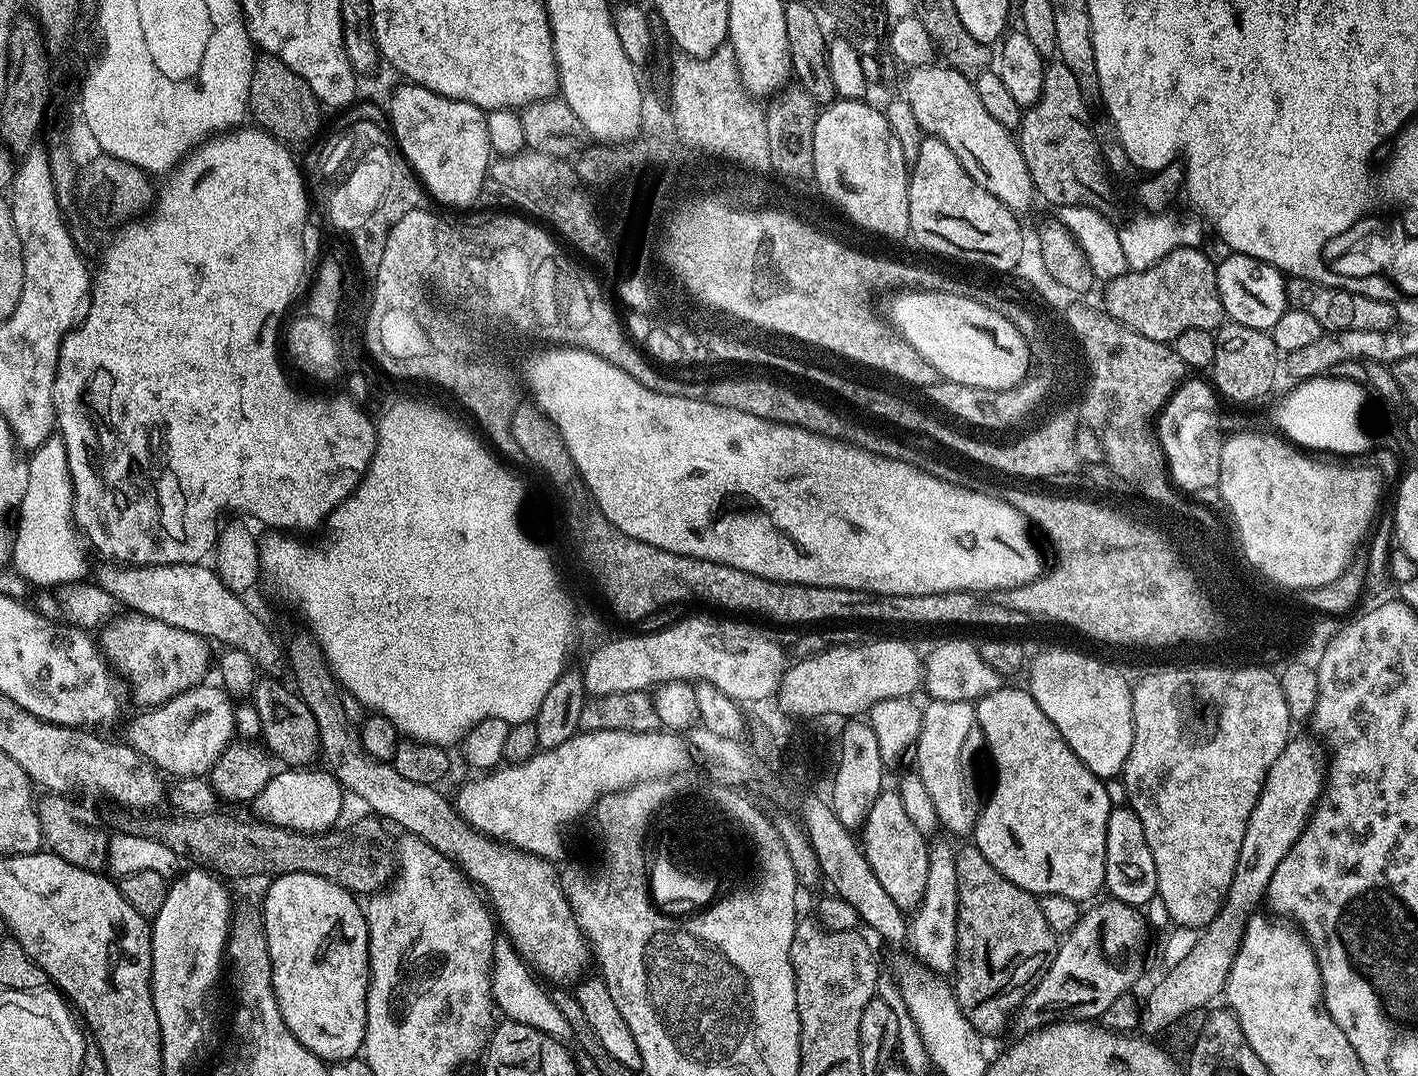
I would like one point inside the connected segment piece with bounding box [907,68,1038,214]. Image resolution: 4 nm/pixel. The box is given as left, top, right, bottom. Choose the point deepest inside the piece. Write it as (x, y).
(989, 152)

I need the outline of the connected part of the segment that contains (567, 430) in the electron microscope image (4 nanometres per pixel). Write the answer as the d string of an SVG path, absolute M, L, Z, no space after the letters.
M554 351L540 355L528 368L528 376L542 410L548 412L550 419L556 420L556 425L563 432L564 441L568 444L567 459L572 460L579 479L584 479L588 487L587 495L594 501L595 507L603 505L601 512L610 523L616 522L622 531L631 532L653 544L670 546L678 552L711 556L718 564L738 563L742 570L767 580L781 580L784 584L867 590L878 595L922 595L948 591L991 594L1000 589L1015 589L1017 584L1029 584L1042 571L1040 552L1032 545L1024 529L1026 517L1016 506L1003 503L999 496L968 496L966 489L952 488L953 481L937 479L935 475L921 471L917 465L899 463L890 456L873 454L865 448L849 446L843 440L819 436L793 424L775 424L772 420L763 420L727 403L714 406L694 398L658 394L629 380L624 372L609 366L604 360L584 352Z

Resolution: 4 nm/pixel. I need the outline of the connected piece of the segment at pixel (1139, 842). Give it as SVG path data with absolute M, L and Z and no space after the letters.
M1127 806L1113 807L1110 818L1106 822L1106 874L1104 875L1104 888L1107 895L1113 900L1133 906L1143 906L1151 900L1157 899L1158 874L1154 866L1154 854L1150 850L1150 842L1146 842L1146 830L1142 830L1142 822L1138 814Z

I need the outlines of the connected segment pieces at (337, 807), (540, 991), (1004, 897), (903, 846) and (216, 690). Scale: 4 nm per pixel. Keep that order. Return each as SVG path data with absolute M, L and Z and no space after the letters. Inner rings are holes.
M289 767L277 771L270 783L260 791L258 805L267 823L305 833L323 833L332 828L342 810L346 792L331 771L319 772L314 767Z
M497 933L492 951L492 999L497 1011L503 1013L507 1020L521 1022L522 1025L533 1026L548 1036L554 1037L563 1044L574 1036L574 1028L564 1016L551 996L538 984L531 967L520 955L509 939L507 933Z
M974 846L960 848L956 854L956 865L958 866L958 922L956 929L959 932L1006 932L1008 938L1002 940L1002 950L1008 956L1018 956L1032 960L1028 966L1028 972L1034 974L1036 962L1034 958L1051 960L1051 955L1057 952L1058 936L1050 930L1046 918L1042 914L1042 906L1039 899L1031 892L1022 890L1022 886L1014 886Z
M881 790L874 806L870 806L870 814L864 819L862 849L882 888L890 894L899 908L912 910L919 905L926 890L930 844L929 841L924 841L927 840L925 833L920 832L914 822L910 822L906 806L902 806L899 791L888 791Z
M205 682L187 688L182 694L175 695L166 703L147 709L146 714L136 717L130 726L129 738L127 737L129 745L163 773L174 774L176 778L207 775L235 737L233 699L223 687L210 684ZM194 692L198 692L198 722L186 722L183 696L190 696ZM178 728L182 728L182 734L176 732Z

